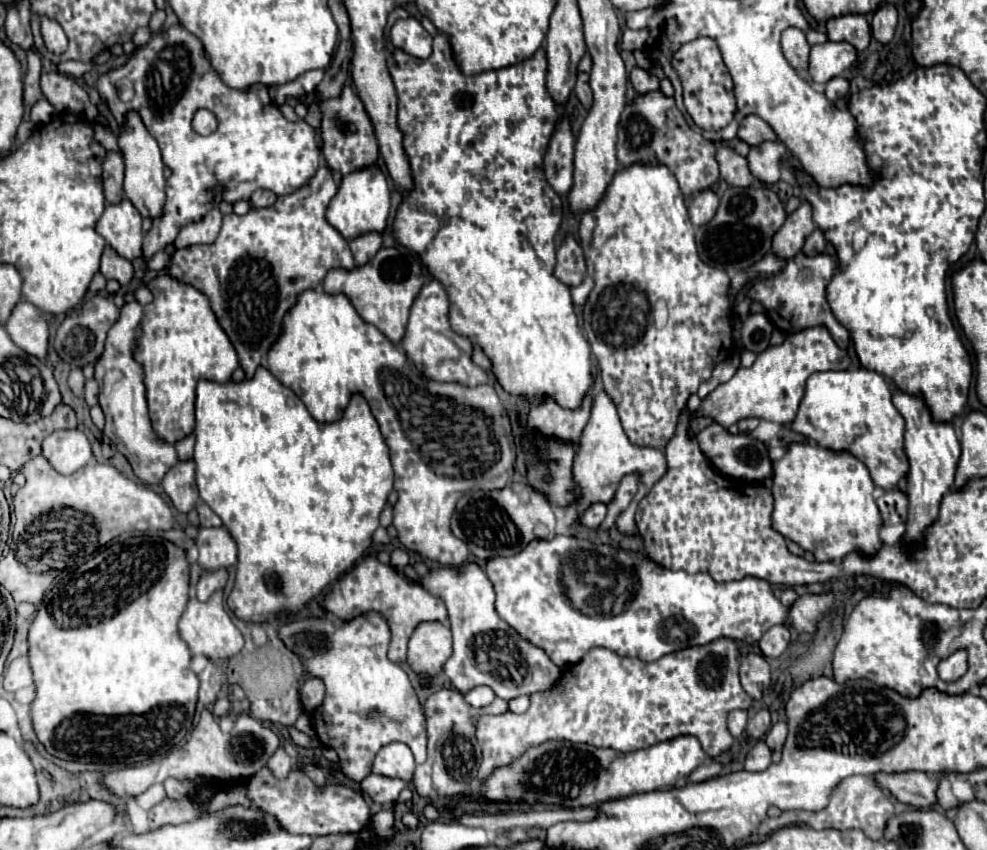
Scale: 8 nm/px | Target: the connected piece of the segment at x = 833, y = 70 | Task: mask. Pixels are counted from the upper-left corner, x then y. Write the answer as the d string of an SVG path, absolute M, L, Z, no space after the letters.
M823 42L811 46L809 56L809 80L825 84L835 76L845 74L857 58L857 50L847 42Z

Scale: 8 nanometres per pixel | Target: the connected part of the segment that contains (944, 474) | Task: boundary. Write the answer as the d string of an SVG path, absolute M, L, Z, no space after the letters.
M895 390L893 404L905 420L905 454L909 460L909 472L907 472L909 518L907 518L907 532L903 536L903 544L905 548L909 548L911 542L919 542L923 530L937 520L941 498L953 486L957 462L961 456L961 446L955 428L949 422L935 422L929 406L923 402L921 396L911 396L903 390Z

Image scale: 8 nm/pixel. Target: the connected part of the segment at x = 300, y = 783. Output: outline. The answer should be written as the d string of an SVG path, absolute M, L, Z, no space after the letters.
M261 768L247 782L247 796L257 804L257 808L273 814L281 822L281 826L291 834L357 834L371 820L371 806L361 792L343 784L327 784L319 788L311 782L311 778L307 778L303 770L293 770L287 778L279 780L267 768Z

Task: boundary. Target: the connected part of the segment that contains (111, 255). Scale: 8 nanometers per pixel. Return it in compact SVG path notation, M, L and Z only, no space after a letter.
M105 246L103 258L101 258L101 274L107 280L117 280L121 286L125 286L133 278L133 266L127 258L115 254L115 250L111 250L111 246Z

